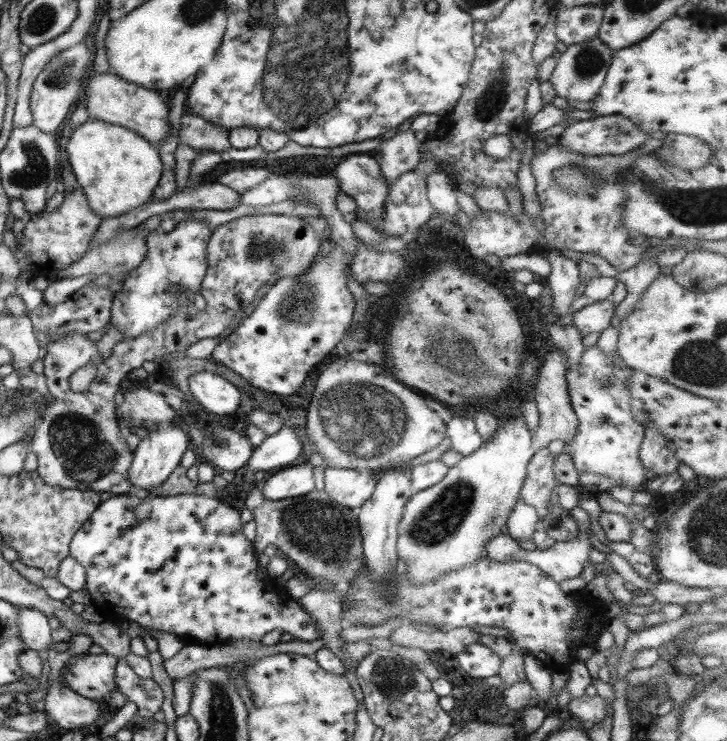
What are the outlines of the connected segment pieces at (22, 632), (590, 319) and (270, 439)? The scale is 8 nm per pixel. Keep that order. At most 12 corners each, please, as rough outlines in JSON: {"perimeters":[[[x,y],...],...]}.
{"perimeters":[[[18,608],[19,638],[25,648],[52,648],[48,618]],[[613,302],[588,303],[572,314],[581,332],[601,332],[609,326]],[[282,426],[251,451],[247,470],[283,469],[301,454]]]}

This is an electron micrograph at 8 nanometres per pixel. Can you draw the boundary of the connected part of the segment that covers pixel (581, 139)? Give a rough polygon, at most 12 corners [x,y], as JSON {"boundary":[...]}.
{"boundary":[[611,114],[572,122],[561,146],[586,157],[620,155],[651,134]]}

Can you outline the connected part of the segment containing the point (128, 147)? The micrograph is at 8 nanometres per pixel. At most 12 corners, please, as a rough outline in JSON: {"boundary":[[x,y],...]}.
{"boundary":[[76,127],[65,152],[102,219],[151,200],[159,154],[132,130]]}

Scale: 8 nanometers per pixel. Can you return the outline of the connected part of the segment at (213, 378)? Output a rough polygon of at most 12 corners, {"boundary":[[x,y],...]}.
{"boundary":[[212,372],[187,378],[201,410],[231,414],[241,408],[239,388]]}

